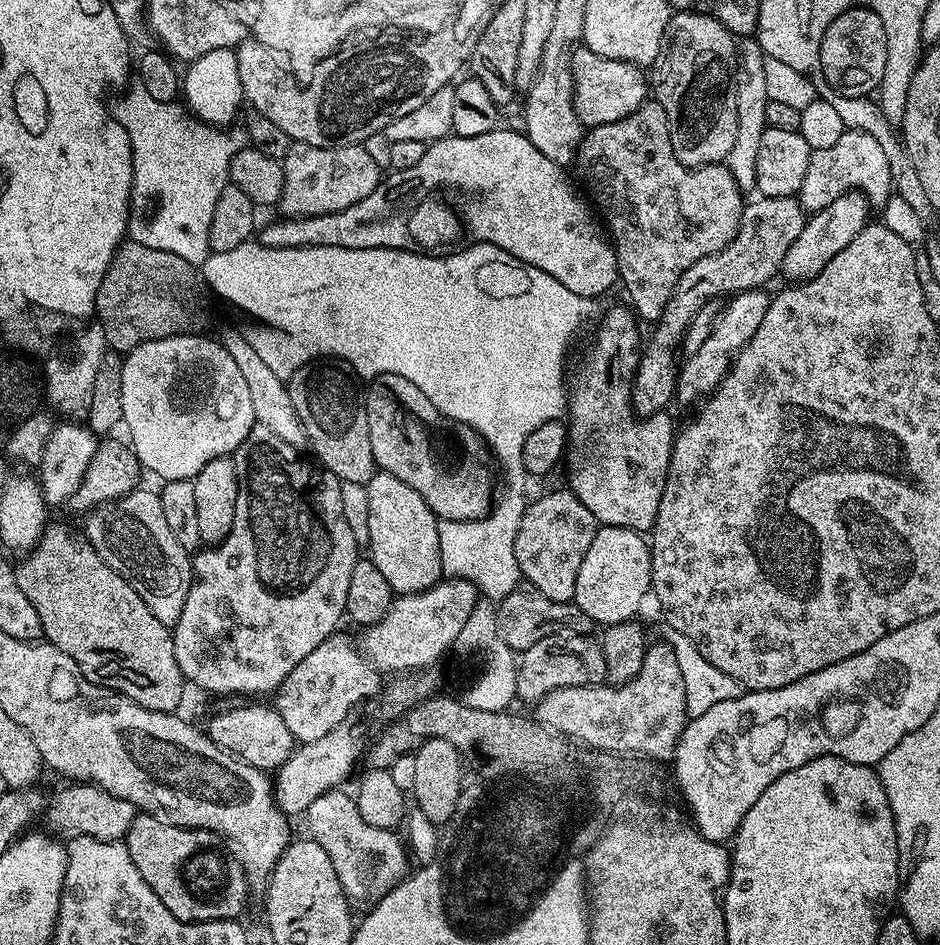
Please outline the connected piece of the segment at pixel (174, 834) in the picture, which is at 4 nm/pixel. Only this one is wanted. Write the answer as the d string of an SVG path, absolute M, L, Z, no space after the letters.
M140 812L134 822L130 822L130 830L122 843L134 866L138 866L138 874L146 878L146 886L162 898L162 906L166 906L174 918L188 924L201 924L207 920L243 917L244 906L250 897L248 879L239 859L226 847L219 832L170 826Z

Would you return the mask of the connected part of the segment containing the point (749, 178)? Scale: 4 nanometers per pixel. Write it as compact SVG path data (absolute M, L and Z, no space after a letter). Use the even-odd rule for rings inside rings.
M744 38L736 46L736 73L734 74L734 102L738 109L738 134L734 138L734 147L726 161L734 182L738 182L740 191L748 194L755 189L758 178L758 145L762 134L768 127L766 106L769 99L766 94L766 66L764 51L754 38Z

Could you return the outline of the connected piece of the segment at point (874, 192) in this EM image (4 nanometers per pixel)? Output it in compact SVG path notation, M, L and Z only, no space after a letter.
M845 130L834 146L813 152L810 166L806 166L806 178L802 178L798 199L805 213L811 214L830 206L834 198L853 190L864 193L872 206L886 203L888 195L892 196L894 192L890 163L881 143L864 131Z

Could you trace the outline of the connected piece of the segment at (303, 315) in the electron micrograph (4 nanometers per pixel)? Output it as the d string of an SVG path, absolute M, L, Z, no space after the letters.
M249 242L242 246L234 246L234 250L222 250L221 252L212 252L206 258L204 264L199 265L198 271L202 277L203 283L207 285L209 289L212 288L229 304L232 308L237 308L242 315L245 316L248 321L242 324L242 331L246 339L250 344L254 346L255 353L259 355L267 363L278 378L287 381L288 377L292 376L302 367L304 364L311 364L314 360L321 358L335 358L337 360L346 361L352 369L360 377L361 381L371 382L376 377L382 374L398 374L402 378L406 378L410 382L414 382L414 386L418 386L418 390L422 390L422 394L426 394L426 398L430 398L430 402L434 402L434 406L438 406L438 410L444 416L450 417L451 420L457 420L459 424L468 424L473 430L480 436L480 439L484 441L485 445L490 449L491 455L504 467L504 489L497 491L494 496L494 503L491 510L488 511L486 516L478 518L477 520L440 520L438 526L438 546L440 547L440 563L442 565L442 572L445 577L455 578L458 580L470 580L478 585L479 591L484 592L489 596L493 602L499 602L505 600L511 592L517 591L518 585L521 583L522 577L520 574L520 567L518 566L518 558L514 558L514 538L518 536L518 526L522 522L522 514L528 509L530 503L529 497L524 497L524 480L526 481L526 473L522 466L522 442L526 442L526 438L530 438L530 434L533 430L538 430L538 426L543 426L545 422L554 422L561 419L568 411L568 389L569 385L566 383L566 372L564 376L564 363L568 360L568 347L572 344L572 339L576 336L576 331L595 314L596 308L591 299L582 294L574 294L574 290L566 290L566 286L562 286L562 282L558 282L558 278L550 278L550 274L546 274L542 270L538 270L534 266L529 264L523 264L518 258L514 258L510 254L506 254L506 250L502 250L498 246L493 244L469 244L461 247L459 250L449 251L447 254L425 254L422 252L408 252L406 250L398 250L397 248L367 248L366 250L350 250L349 248L343 248L342 246L306 246L305 248L265 248L263 244L259 242Z

